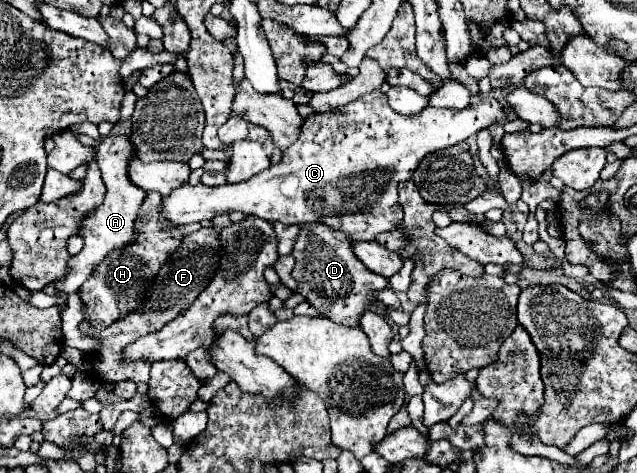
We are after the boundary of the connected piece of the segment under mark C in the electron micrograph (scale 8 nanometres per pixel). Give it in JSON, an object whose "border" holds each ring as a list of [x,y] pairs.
{"border":[[[376,89],[344,107],[308,115],[298,141],[284,151],[278,165],[234,185],[206,187],[202,183],[184,183],[168,197],[162,197],[160,211],[172,225],[214,219],[230,211],[242,211],[270,223],[280,221],[286,225],[324,221],[324,225],[340,229],[352,241],[374,241],[378,233],[392,231],[402,223],[398,185],[412,177],[430,151],[466,141],[470,135],[494,123],[506,123],[506,117],[508,109],[490,97],[460,111],[426,107],[414,117],[404,117],[392,111],[382,89]]]}

